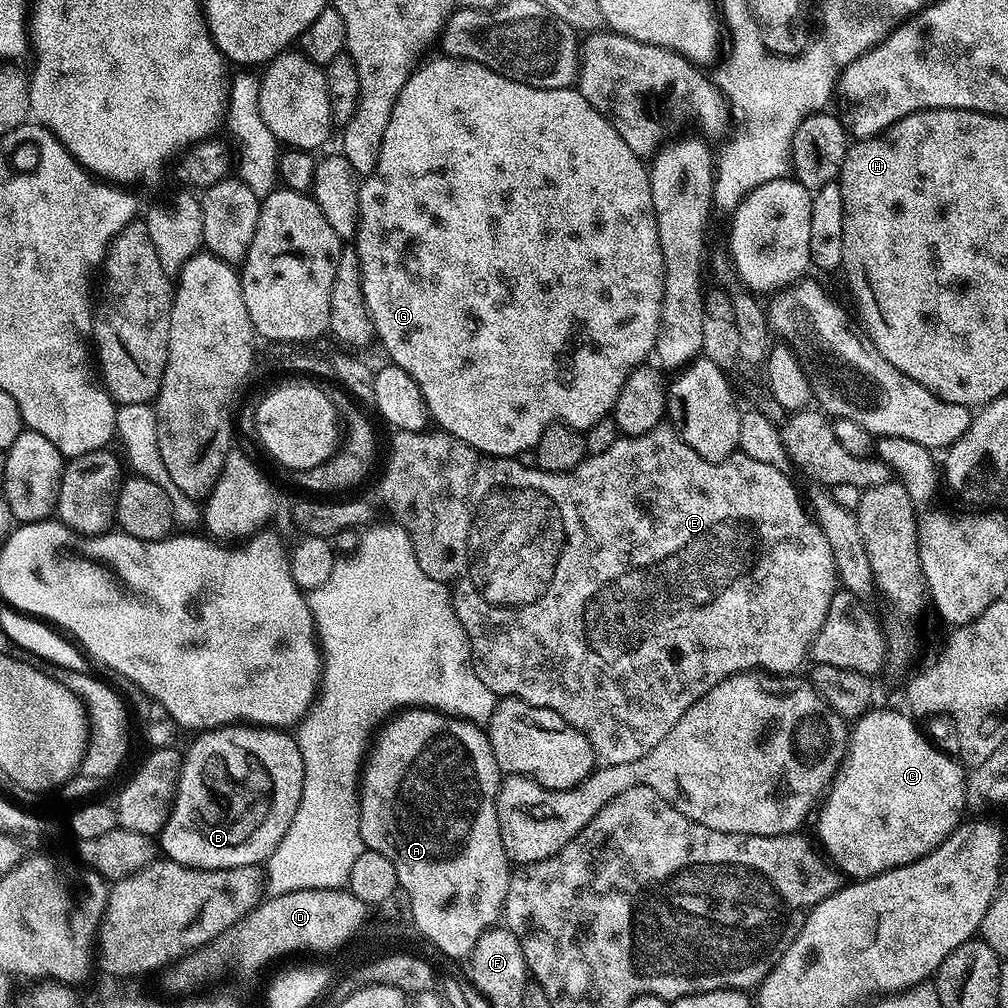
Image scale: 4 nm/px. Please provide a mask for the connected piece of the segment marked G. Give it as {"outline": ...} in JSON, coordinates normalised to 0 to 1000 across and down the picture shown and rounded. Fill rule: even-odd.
{"outline":[[[436,58],[437,60],[426,59],[418,63],[409,76],[399,85],[399,93],[395,93],[395,101],[391,101],[391,109],[387,113],[387,121],[383,121],[383,133],[379,133],[379,149],[375,153],[375,165],[365,175],[360,176],[361,183],[356,187],[353,170],[347,165],[347,161],[340,153],[333,155],[317,155],[313,160],[312,169],[312,181],[308,191],[313,199],[315,208],[323,215],[323,220],[327,220],[327,225],[331,227],[331,232],[339,236],[345,236],[353,230],[351,245],[357,260],[357,271],[359,272],[360,294],[363,296],[364,306],[368,310],[369,317],[372,319],[372,327],[376,340],[379,339],[385,354],[384,356],[394,361],[405,371],[417,384],[417,390],[421,392],[421,398],[425,403],[425,410],[431,418],[432,424],[438,429],[444,430],[445,433],[454,435],[466,442],[470,442],[476,448],[481,448],[483,452],[507,452],[517,450],[518,446],[531,444],[534,435],[538,435],[538,427],[542,423],[550,420],[563,421],[572,427],[581,427],[589,423],[597,414],[606,410],[607,404],[611,401],[613,391],[621,379],[621,375],[630,365],[636,364],[640,360],[642,353],[648,352],[651,344],[651,336],[655,330],[655,313],[657,312],[657,300],[659,299],[659,261],[657,260],[657,244],[653,240],[653,220],[649,212],[649,196],[645,192],[647,177],[640,160],[617,141],[617,133],[605,125],[581,97],[570,86],[566,87],[531,87],[518,81],[510,81],[502,77],[498,72],[486,69],[482,65],[472,63],[469,60],[450,60],[447,58]]]}

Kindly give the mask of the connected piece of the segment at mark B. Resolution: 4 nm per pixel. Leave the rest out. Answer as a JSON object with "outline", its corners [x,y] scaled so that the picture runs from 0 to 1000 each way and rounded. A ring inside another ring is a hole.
{"outline":[[[235,716],[199,725],[195,730],[198,731],[188,740],[187,746],[185,742],[182,747],[175,795],[165,819],[157,827],[162,848],[187,861],[200,863],[261,858],[276,835],[284,831],[284,823],[288,823],[300,792],[302,760],[293,729],[271,720]]]}

